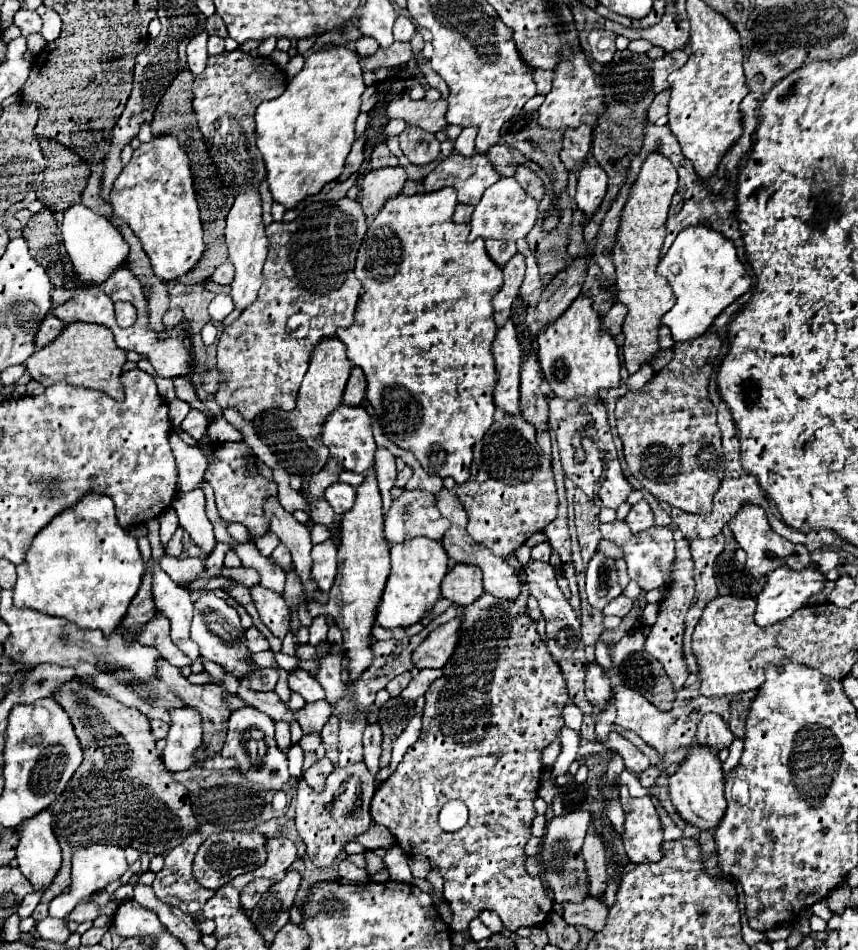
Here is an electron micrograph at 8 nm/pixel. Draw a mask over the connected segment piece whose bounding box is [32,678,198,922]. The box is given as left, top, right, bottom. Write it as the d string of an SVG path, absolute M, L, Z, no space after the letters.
M78 678L66 682L54 698L70 716L84 758L64 794L54 802L52 826L64 852L64 864L32 914L36 922L48 916L48 908L42 908L42 904L50 904L50 898L60 896L70 886L70 864L76 850L104 842L122 848L130 846L148 856L164 856L198 830L188 790L172 780L172 772L166 770L156 752L150 722L138 708L128 708L114 698L102 696L98 690L78 682Z

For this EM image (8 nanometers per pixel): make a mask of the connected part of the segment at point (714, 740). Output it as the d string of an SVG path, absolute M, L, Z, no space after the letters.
M706 714L698 726L696 740L700 746L706 746L714 752L720 752L732 744L734 736L732 736L728 724L724 720L720 720L718 714Z

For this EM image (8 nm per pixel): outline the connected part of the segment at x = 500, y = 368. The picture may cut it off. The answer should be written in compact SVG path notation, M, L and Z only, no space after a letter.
M508 320L504 330L502 328L498 330L492 352L496 358L496 372L498 372L498 384L492 392L494 406L504 410L506 414L520 414L522 350L512 320Z

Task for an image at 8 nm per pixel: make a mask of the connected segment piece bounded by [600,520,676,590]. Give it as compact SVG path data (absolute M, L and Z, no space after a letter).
M614 520L608 524L600 524L600 532L606 540L616 542L624 550L624 560L628 564L630 580L638 582L642 586L642 590L654 590L654 588L666 586L668 574L672 572L672 566L676 560L676 546L674 546L674 536L672 536L670 528L652 526L652 528L644 530L642 534L632 534L624 520Z

